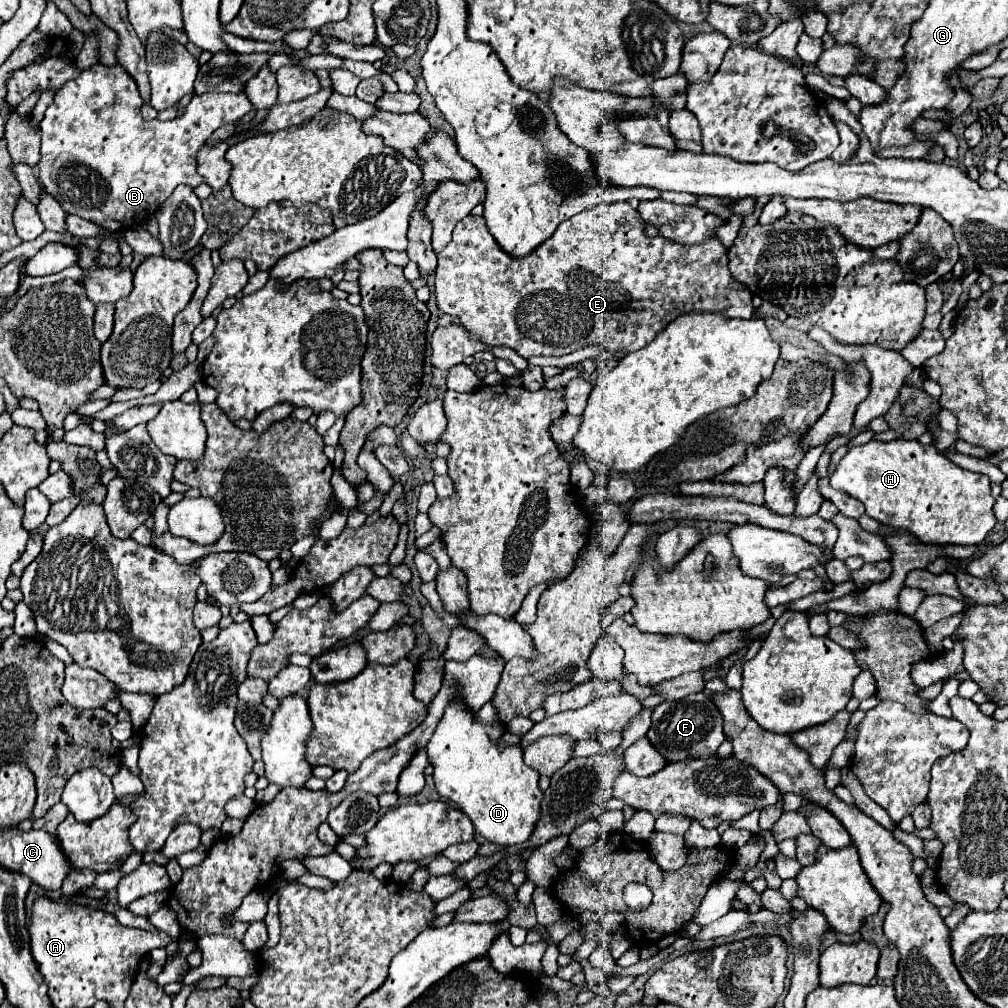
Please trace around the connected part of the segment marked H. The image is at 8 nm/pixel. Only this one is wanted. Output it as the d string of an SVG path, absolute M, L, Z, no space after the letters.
M871 440L861 446L849 448L849 452L841 458L837 464L831 486L837 490L843 490L851 494L853 498L861 500L865 506L865 512L887 526L907 530L913 536L917 536L925 544L981 544L985 536L995 526L995 514L993 504L995 498L991 496L989 478L985 474L969 472L953 462L949 462L941 452L935 450L933 444L923 446L917 440Z

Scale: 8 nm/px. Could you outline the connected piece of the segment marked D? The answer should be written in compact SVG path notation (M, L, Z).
M453 698L449 706L445 708L425 750L427 750L429 764L433 766L435 790L439 792L439 796L455 802L469 816L477 834L481 834L483 838L499 846L509 846L509 844L523 844L525 840L529 840L541 814L539 804L543 800L543 792L539 790L539 784L537 784L539 772L523 762L523 752L517 744L503 742L501 738L503 734L505 734L503 724L479 722L477 716L469 712L459 698Z

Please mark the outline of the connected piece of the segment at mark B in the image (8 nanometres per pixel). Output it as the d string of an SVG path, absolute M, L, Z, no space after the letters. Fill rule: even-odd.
M95 64L75 80L65 82L61 90L55 92L53 104L45 110L41 122L41 162L39 180L47 194L51 194L67 214L77 214L85 220L97 222L113 232L123 226L133 226L135 220L143 220L157 212L157 208L169 198L169 194L179 186L199 186L203 178L197 174L197 152L203 142L225 124L233 124L251 112L251 102L243 92L239 94L201 94L193 96L181 118L173 122L151 120L145 122L141 108L143 100L139 96L135 80L121 66Z

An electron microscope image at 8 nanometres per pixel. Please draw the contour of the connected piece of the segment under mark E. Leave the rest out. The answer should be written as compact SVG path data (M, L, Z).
M613 202L613 204L601 204L595 206L591 210L583 210L575 216L571 216L569 220L561 222L559 228L555 230L555 234L543 242L535 252L531 252L525 258L511 258L509 254L505 254L499 244L495 242L495 238L489 234L487 226L485 226L485 218L481 216L467 216L465 220L457 222L455 230L453 230L453 240L437 254L437 270L435 270L435 296L437 296L437 306L441 312L445 314L457 314L457 318L461 320L461 324L465 326L465 330L469 330L473 340L479 340L487 346L507 346L511 350L515 350L519 356L523 358L531 358L531 356L563 356L563 354L571 354L575 350L581 350L583 346L589 344L599 344L609 352L635 352L639 348L643 348L645 344L649 344L657 332L661 332L669 322L673 322L677 316L681 314L689 314L695 312L699 306L699 312L715 312L715 314L723 314L727 318L753 318L753 304L751 304L751 290L737 282L729 268L727 268L727 248L721 244L721 240L717 238L717 234L713 234L709 240L705 240L703 244L693 244L693 246L683 246L677 244L665 236L655 236L649 238L645 234L645 222L639 216L639 212L635 208L631 208L627 202Z

